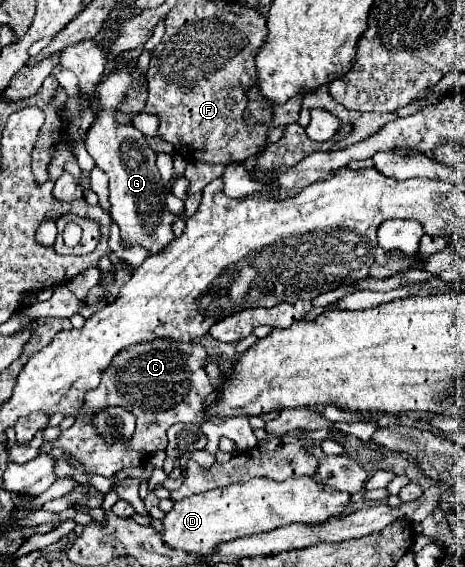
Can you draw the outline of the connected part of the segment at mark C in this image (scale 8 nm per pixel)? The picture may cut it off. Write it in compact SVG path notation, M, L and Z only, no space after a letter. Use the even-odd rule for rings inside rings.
M153 340L121 350L111 366L103 372L101 384L87 392L83 406L77 412L77 422L59 434L51 444L45 442L39 454L49 454L53 448L71 454L85 466L89 474L113 478L125 468L139 466L151 452L167 448L167 428L177 422L209 422L207 406L213 402L213 384L205 372L207 352L199 344L181 344L175 340ZM107 406L123 406L137 418L135 434L123 442L107 442L93 426L93 416Z

